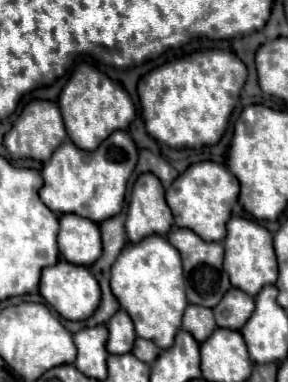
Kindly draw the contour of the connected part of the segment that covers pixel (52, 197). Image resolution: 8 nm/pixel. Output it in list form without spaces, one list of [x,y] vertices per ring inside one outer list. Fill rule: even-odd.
[[[124,130],[110,134],[110,138],[106,138],[106,142],[102,142],[102,146],[98,146],[94,152],[78,150],[74,142],[66,140],[42,168],[44,186],[40,190],[40,198],[54,214],[72,212],[100,224],[102,220],[112,218],[122,210],[126,182],[136,166],[136,160],[136,144]]]

